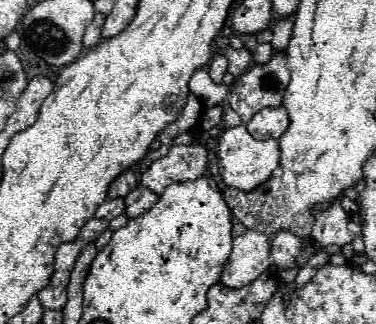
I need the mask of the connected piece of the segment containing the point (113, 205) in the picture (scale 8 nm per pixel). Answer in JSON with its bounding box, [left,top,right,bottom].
[95,197,125,221]

